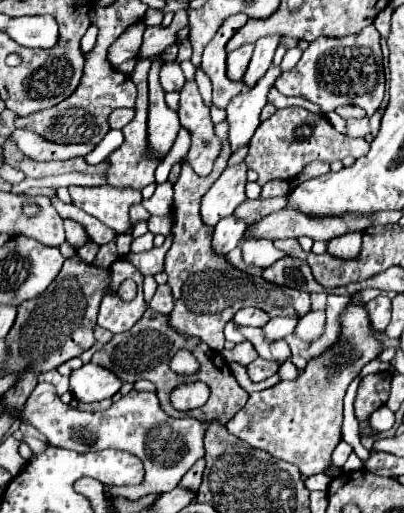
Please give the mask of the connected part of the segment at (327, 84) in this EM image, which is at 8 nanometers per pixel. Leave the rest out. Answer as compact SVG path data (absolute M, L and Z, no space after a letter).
M370 25L352 37L322 37L312 41L302 59L290 71L284 71L274 87L282 95L302 95L304 99L320 105L324 113L330 113L340 105L358 105L366 111L368 117L372 117L382 103L384 85L386 79L382 69L380 35L376 27Z

